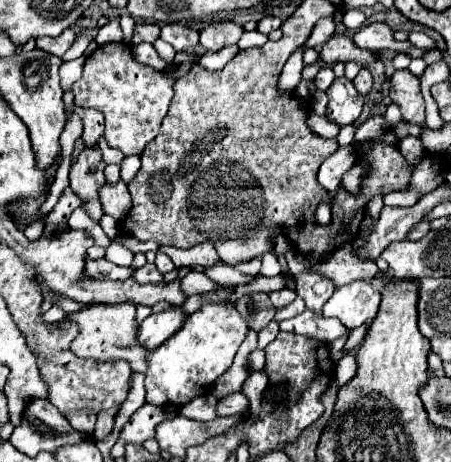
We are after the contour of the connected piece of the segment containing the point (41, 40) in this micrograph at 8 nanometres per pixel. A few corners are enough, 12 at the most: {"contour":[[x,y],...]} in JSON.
{"contour":[[68,27],[58,37],[38,37],[36,47],[62,57],[76,39]]}

